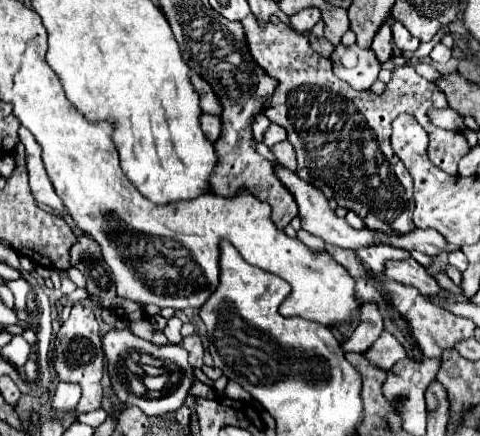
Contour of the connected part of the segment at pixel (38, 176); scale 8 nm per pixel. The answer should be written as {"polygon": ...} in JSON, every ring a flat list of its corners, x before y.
{"polygon":[[20,127,20,141,22,145,26,147,26,169,28,169,28,177,30,177,30,189,32,189,32,195,38,203,42,205,48,205,50,209,56,209,60,213,66,213,66,207,64,203,60,201,60,197,56,195,48,175,46,175,46,169,44,169,44,163,42,163,42,157,40,157,40,145,34,141,34,135,30,131,26,131,24,127]]}

